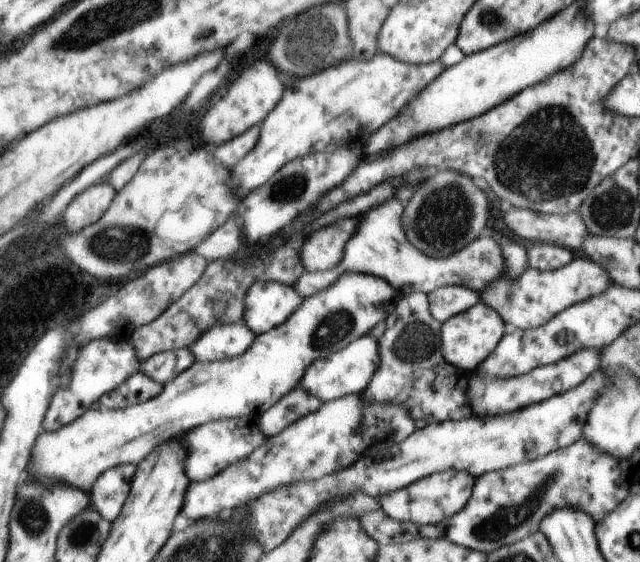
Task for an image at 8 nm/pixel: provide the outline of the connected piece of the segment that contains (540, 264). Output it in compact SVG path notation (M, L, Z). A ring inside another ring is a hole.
M538 243L527 249L527 267L538 271L554 271L572 261L570 250L551 243Z

